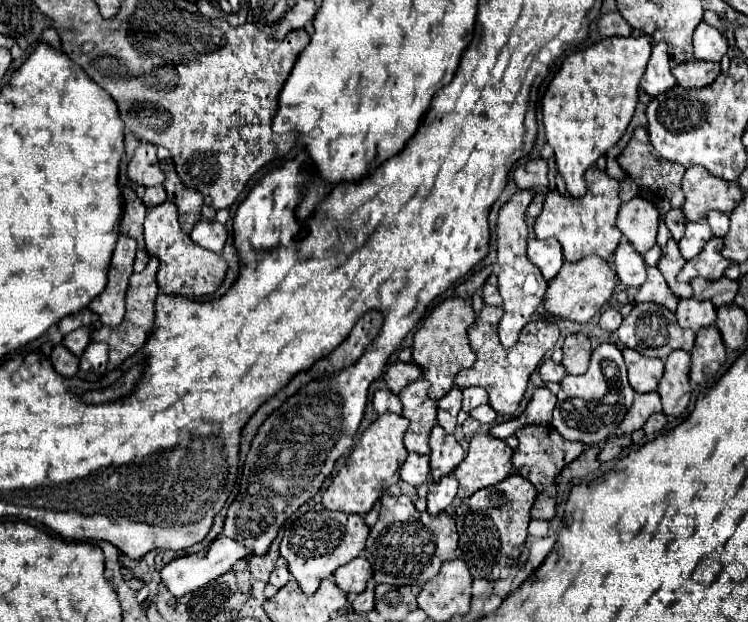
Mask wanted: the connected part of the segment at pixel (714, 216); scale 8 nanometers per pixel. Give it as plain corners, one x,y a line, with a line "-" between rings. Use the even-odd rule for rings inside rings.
709,211
707,221
711,225
711,231
715,237
725,237
729,231
729,215
727,213
717,213
717,211

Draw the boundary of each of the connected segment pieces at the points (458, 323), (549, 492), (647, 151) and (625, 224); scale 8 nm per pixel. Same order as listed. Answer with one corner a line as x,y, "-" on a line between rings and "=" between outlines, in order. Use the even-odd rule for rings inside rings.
451,297
445,299
441,305
437,305
431,315
423,321
423,325
415,331
413,339
413,361
423,369
423,377
431,383
429,387
429,397
431,399
441,399
445,393
451,391
455,385
455,377
459,371
471,367
477,361
475,351
469,345
467,331
475,323
477,315
473,307
461,299
461,297
=
527,425
517,429
515,437
519,439
519,447
513,453
513,467
517,469
519,475
529,479
537,487
537,501
531,509
531,517
549,521
555,517
555,507
557,507
555,479
567,463
571,463
573,459
577,459
577,455
581,455
581,451
585,449
585,443
561,439
559,431
553,425
=
635,129
633,137
629,139
627,147
623,149
623,153
619,155
619,165
627,171
627,175
641,187
641,189
649,189
653,193
659,193
663,199
667,199
671,203
671,207
681,207
681,203
685,203
685,197
683,197
683,191
681,191
681,179
683,179
683,173
685,169
681,165
675,165
675,163
669,163
665,159
659,159
655,157
653,153
653,145
649,143
649,133
647,129
=
633,197
629,203
621,205
617,227
631,241
631,245
643,255
657,243
659,211
651,201

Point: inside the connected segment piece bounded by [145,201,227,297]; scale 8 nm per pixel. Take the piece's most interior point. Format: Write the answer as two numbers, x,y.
184,269

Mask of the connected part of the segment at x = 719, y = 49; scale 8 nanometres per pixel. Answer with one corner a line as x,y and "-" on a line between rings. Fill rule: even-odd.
705,21
699,23
699,27
693,33
693,49
695,59
703,61
721,61
721,57
727,53
727,37
719,33
715,27
707,25

